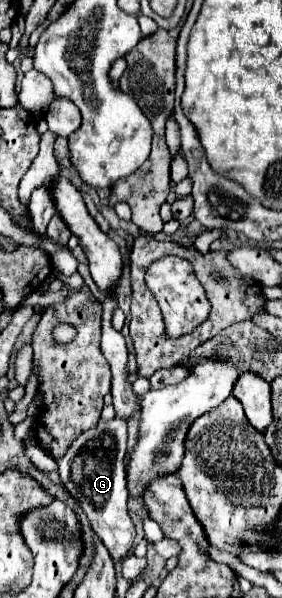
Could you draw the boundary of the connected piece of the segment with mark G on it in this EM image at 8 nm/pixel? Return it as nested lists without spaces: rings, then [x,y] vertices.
[[[110,420],[98,422],[94,428],[82,432],[66,450],[66,456],[56,460],[60,480],[70,490],[70,494],[82,504],[88,514],[96,534],[106,544],[114,564],[122,562],[122,558],[132,550],[134,544],[134,524],[126,510],[126,470],[124,470],[124,454],[126,454],[126,422]]]

